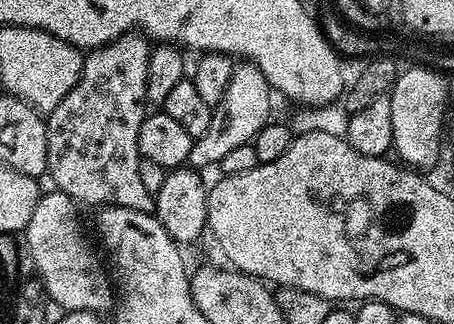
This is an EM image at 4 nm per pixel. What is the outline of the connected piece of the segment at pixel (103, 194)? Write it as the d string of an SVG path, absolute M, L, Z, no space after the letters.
M139 32L124 33L117 41L85 56L78 83L46 117L47 176L59 192L84 205L117 205L155 214L156 199L138 179L138 135L146 116L146 71L153 46Z

